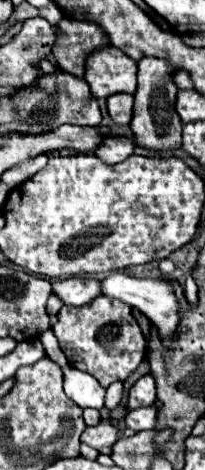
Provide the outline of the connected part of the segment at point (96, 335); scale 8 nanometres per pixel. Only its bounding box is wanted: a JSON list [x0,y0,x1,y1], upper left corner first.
[51,295,147,387]

